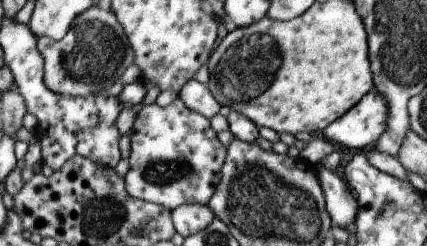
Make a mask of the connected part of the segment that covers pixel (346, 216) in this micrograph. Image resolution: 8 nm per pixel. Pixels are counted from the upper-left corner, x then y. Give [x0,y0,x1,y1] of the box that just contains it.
[314,164,356,229]

